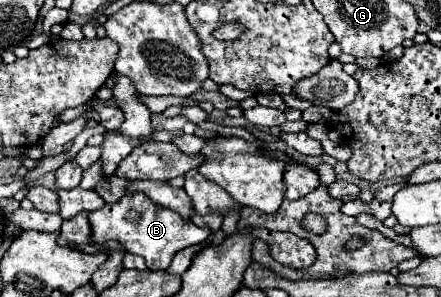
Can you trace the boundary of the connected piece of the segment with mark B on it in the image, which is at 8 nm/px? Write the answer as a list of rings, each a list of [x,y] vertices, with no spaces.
[[[127,194],[115,204],[105,204],[89,214],[89,222],[93,228],[93,242],[103,244],[109,240],[119,240],[127,252],[143,256],[151,270],[167,270],[179,250],[201,244],[211,236],[209,226],[199,228],[193,222],[183,222],[175,210],[155,206],[147,194]]]

